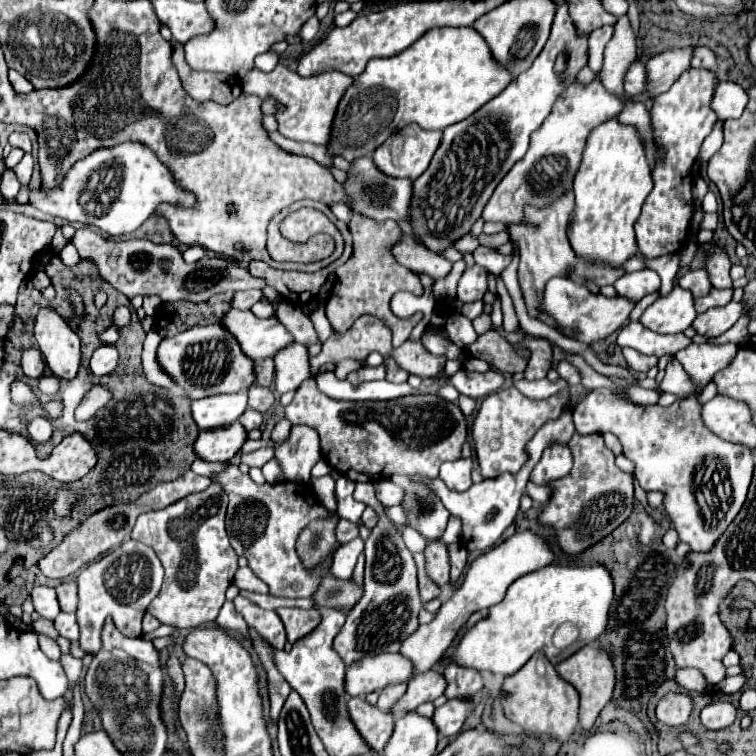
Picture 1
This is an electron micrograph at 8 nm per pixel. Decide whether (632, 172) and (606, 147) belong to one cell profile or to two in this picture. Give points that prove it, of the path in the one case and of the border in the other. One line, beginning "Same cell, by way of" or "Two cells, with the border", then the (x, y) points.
Same cell, by way of (619, 155)

